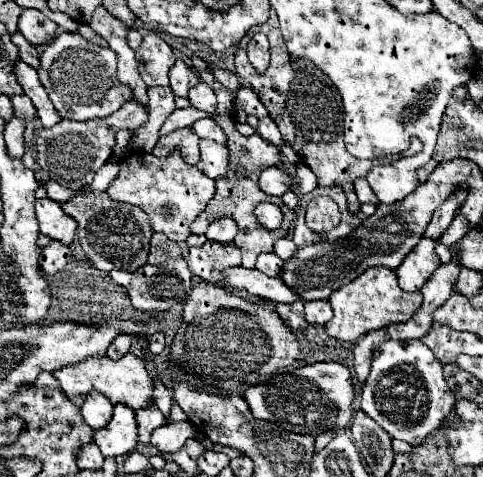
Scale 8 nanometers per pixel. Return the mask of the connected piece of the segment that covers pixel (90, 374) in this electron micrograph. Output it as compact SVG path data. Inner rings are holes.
M127 353L119 361L111 361L109 357L91 357L87 361L81 361L69 367L61 367L61 371L55 371L53 377L59 381L59 387L63 389L65 397L69 397L69 401L77 407L81 407L89 391L99 391L107 395L113 405L121 403L133 409L147 407L153 401L153 383L145 369L145 361L133 353Z

